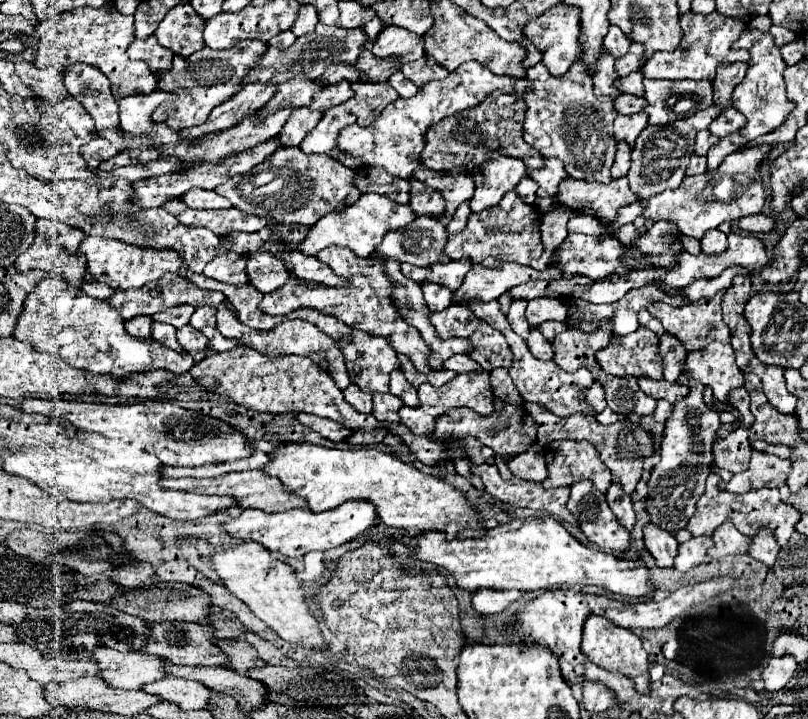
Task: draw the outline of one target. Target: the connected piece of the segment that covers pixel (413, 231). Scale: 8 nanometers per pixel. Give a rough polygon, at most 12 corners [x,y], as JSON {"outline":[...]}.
{"outline":[[431,217],[389,231],[377,253],[427,267],[445,255],[445,227]]}

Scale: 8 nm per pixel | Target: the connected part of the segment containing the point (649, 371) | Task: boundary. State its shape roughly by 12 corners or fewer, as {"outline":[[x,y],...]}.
{"outline":[[613,335],[595,359],[615,377],[661,379],[657,335]]}

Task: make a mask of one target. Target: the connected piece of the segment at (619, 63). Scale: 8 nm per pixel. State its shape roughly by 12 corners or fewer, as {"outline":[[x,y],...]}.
{"outline":[[631,43],[629,53],[615,59],[617,75],[627,77],[641,67],[643,45]]}

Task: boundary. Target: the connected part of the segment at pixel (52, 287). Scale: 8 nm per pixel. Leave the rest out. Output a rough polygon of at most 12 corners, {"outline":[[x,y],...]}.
{"outline":[[51,277],[13,337],[71,367],[127,381],[195,365],[131,337],[109,303]]}

